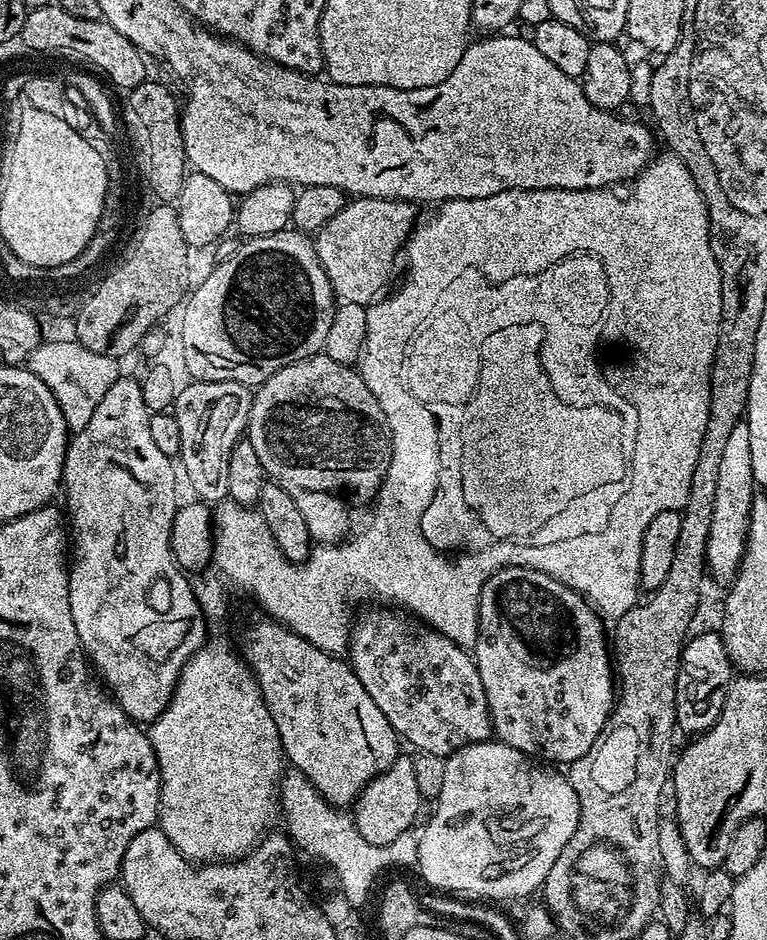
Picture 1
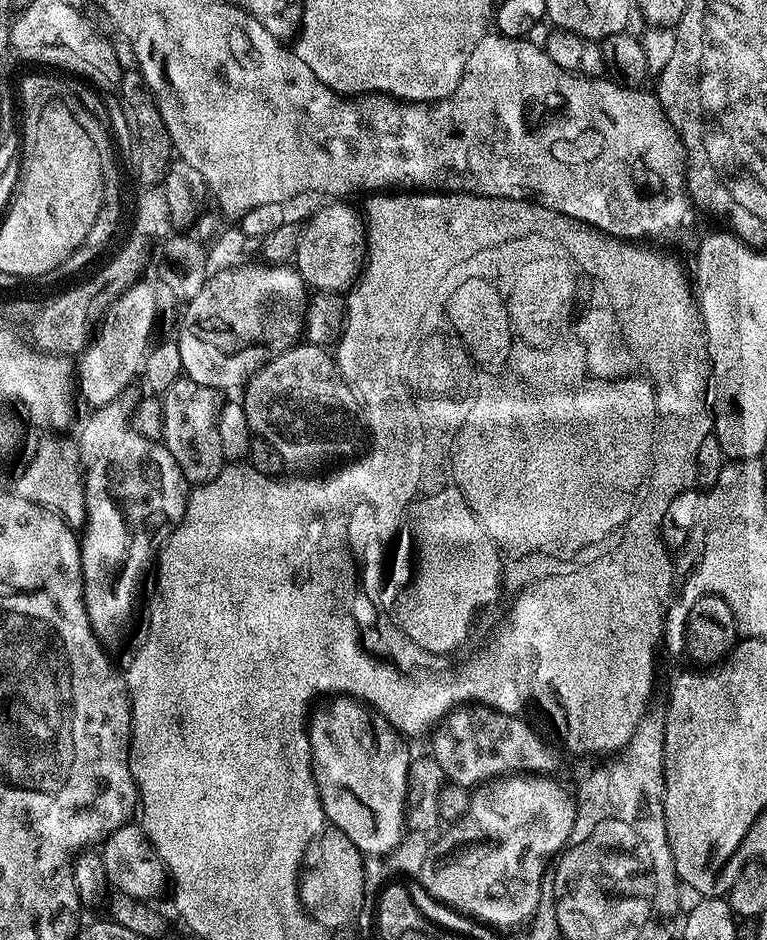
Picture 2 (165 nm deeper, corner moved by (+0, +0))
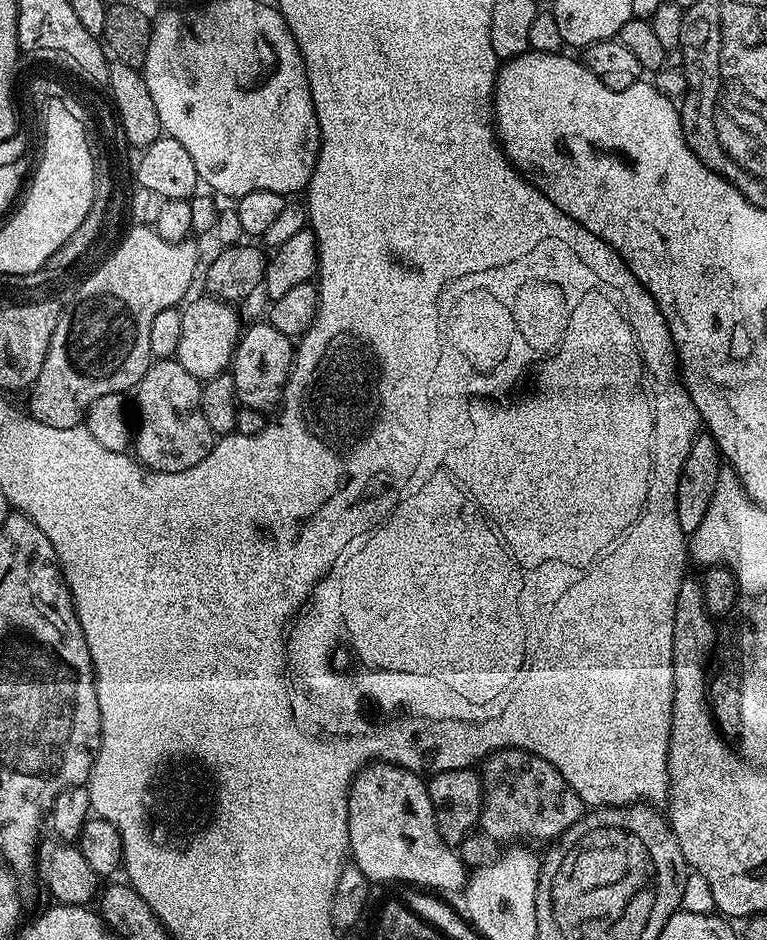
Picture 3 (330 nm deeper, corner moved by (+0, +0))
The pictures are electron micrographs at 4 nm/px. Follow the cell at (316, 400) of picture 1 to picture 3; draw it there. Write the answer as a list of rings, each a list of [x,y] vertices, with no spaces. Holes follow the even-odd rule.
[[[267,322],[252,324],[249,328],[247,325],[241,331],[230,365],[230,375],[234,378],[236,395],[241,405],[261,410],[275,409],[281,403],[293,363],[293,337],[282,334],[282,330],[274,330],[274,326]]]

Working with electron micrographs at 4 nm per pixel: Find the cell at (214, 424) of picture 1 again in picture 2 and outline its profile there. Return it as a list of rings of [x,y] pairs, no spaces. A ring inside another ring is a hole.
[[[181,378],[162,393],[164,402],[164,435],[162,443],[174,454],[174,462],[182,470],[189,485],[205,484],[226,467],[222,445],[218,438],[218,414],[222,396],[217,389]]]

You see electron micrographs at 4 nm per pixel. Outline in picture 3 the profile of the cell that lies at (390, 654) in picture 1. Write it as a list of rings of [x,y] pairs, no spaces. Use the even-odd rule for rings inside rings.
[[[503,748],[492,753],[483,761],[479,773],[484,781],[484,808],[478,828],[501,846],[532,842],[528,840],[555,841],[586,811],[570,782],[550,762],[521,748]]]

